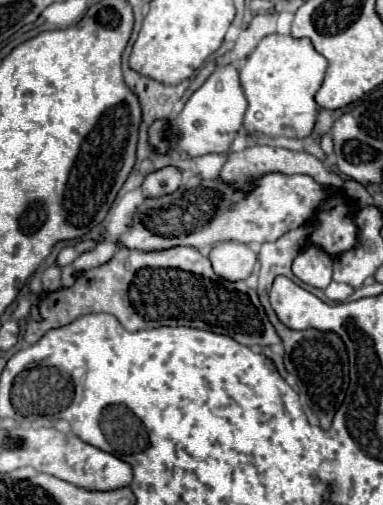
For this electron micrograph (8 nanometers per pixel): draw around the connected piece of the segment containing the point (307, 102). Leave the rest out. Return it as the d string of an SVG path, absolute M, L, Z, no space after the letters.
M290 35L264 37L240 69L240 85L248 101L248 111L244 113L246 131L290 139L304 139L312 135L318 115L314 95L324 81L324 73L326 59L308 39L294 39Z

